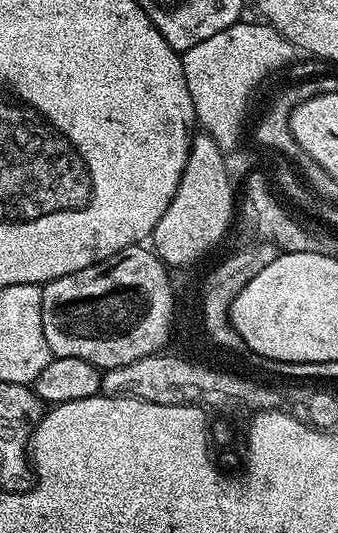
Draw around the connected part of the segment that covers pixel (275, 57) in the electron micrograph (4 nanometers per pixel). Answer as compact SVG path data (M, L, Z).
M236 21L234 25L225 27L225 31L217 31L217 35L197 43L197 47L182 50L185 83L189 83L189 95L193 99L195 119L198 128L206 136L217 143L224 151L235 149L239 145L239 136L243 133L243 112L247 109L247 96L270 75L274 69L287 67L293 61L293 47L271 25L266 23L245 23Z

